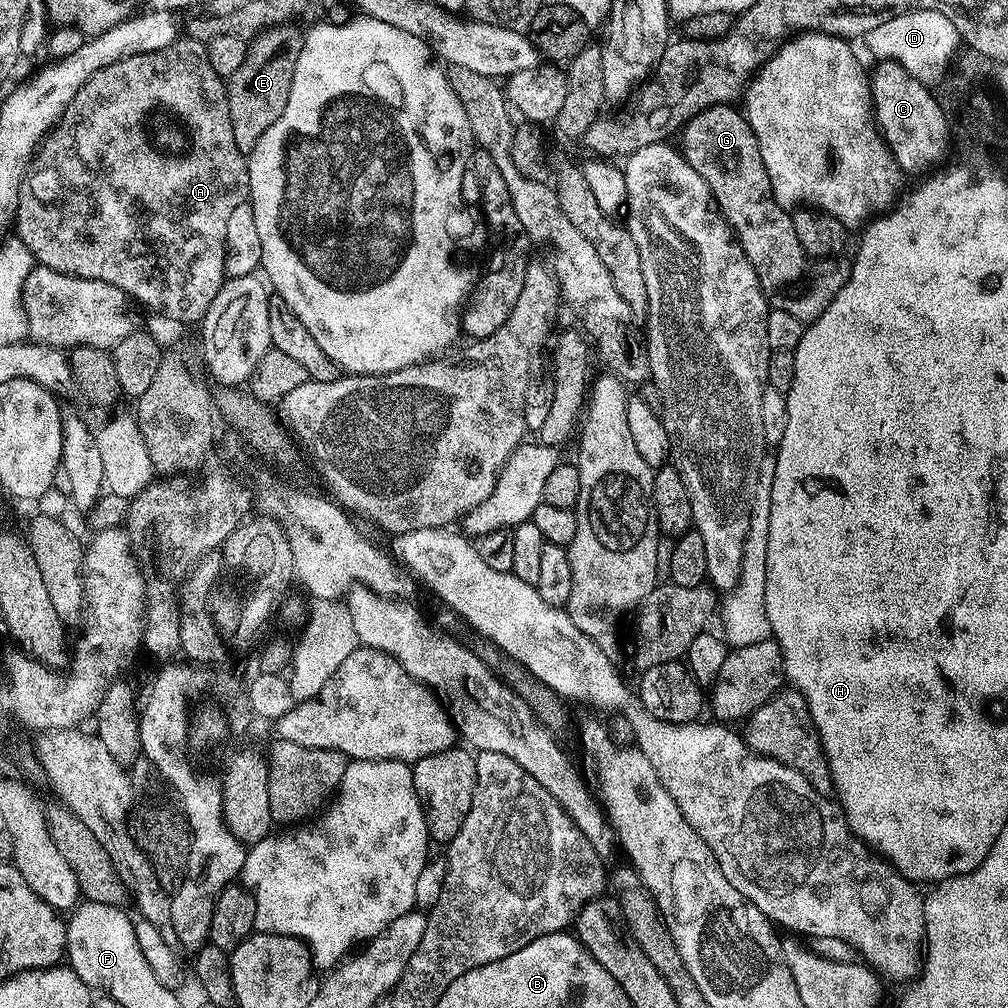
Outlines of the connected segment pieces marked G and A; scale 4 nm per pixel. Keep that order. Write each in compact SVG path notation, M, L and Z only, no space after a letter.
M715 104L690 118L679 133L679 151L684 153L686 162L702 174L706 186L712 191L712 198L719 208L721 216L728 222L732 235L740 244L754 268L760 288L772 308L786 310L786 314L794 314L794 318L805 322L817 320L818 317L834 302L838 290L848 280L852 272L851 259L837 258L832 254L824 254L817 258L810 254L798 242L798 234L794 234L792 225L792 212L783 208L772 196L770 174L766 174L766 162L762 162L762 154L758 150L758 138L754 138L754 130L750 130L748 120L743 111L732 104Z
M191 38L175 40L162 50L150 54L134 54L106 66L95 72L74 94L66 110L57 120L55 128L44 137L26 177L26 190L20 193L20 209L16 211L14 221L15 235L30 250L37 265L55 272L64 272L67 276L90 278L118 286L133 301L145 304L152 312L161 312L168 320L177 320L180 324L192 324L203 321L210 302L218 294L226 279L225 257L226 226L230 222L230 213L249 199L248 162L245 153L234 146L234 126L230 122L230 106L225 77L214 74L205 41Z

